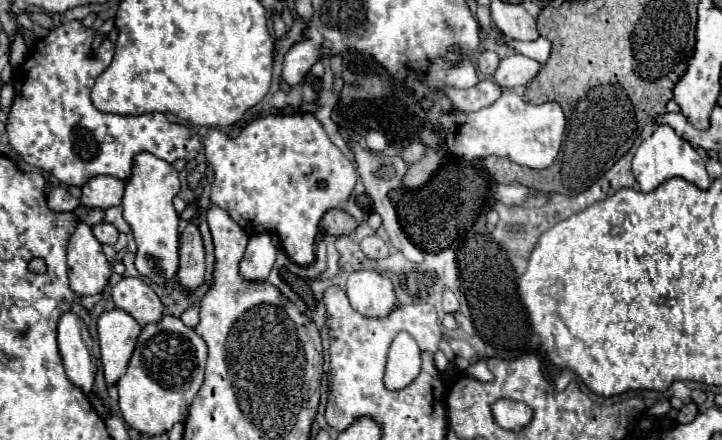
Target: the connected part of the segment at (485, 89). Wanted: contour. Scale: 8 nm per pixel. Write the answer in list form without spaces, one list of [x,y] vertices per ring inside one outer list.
[[[480,80],[476,86],[472,86],[468,90],[448,88],[446,94],[452,100],[456,110],[474,112],[474,110],[480,110],[480,108],[490,106],[492,102],[496,102],[502,94],[502,88],[492,80]]]

